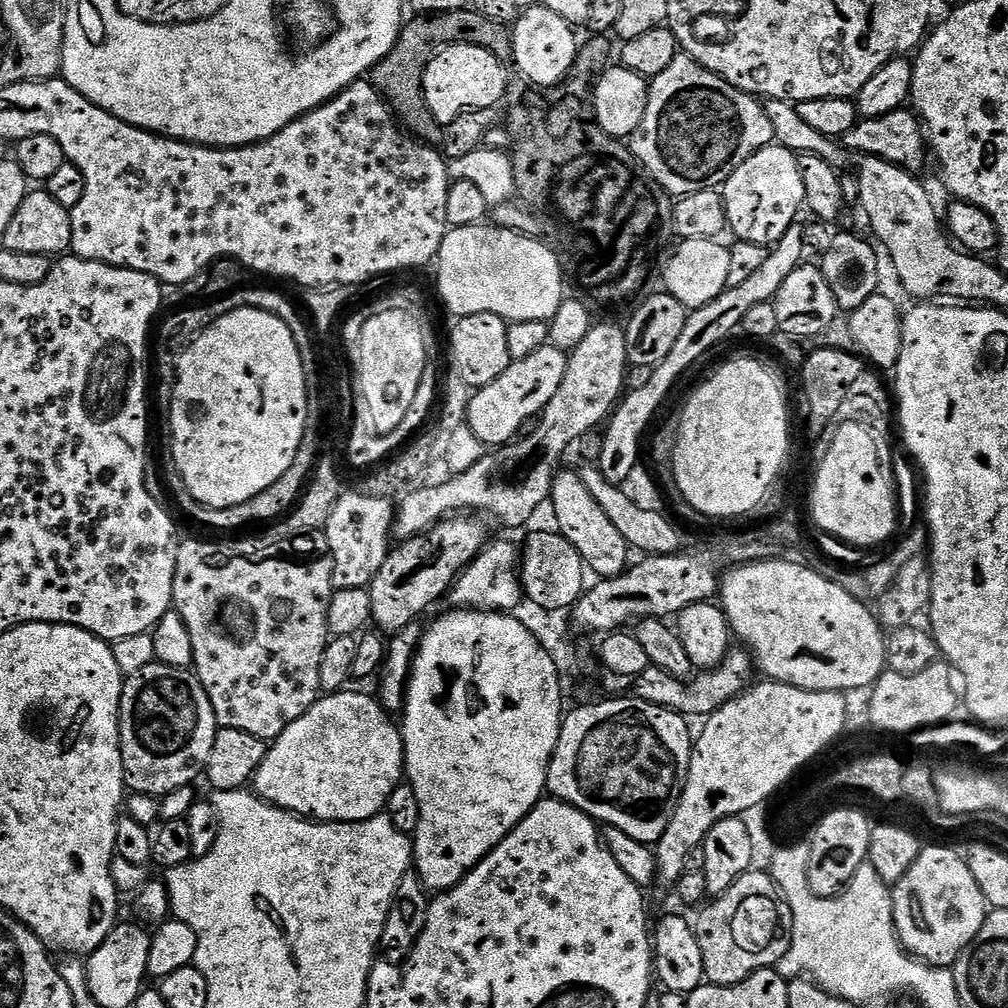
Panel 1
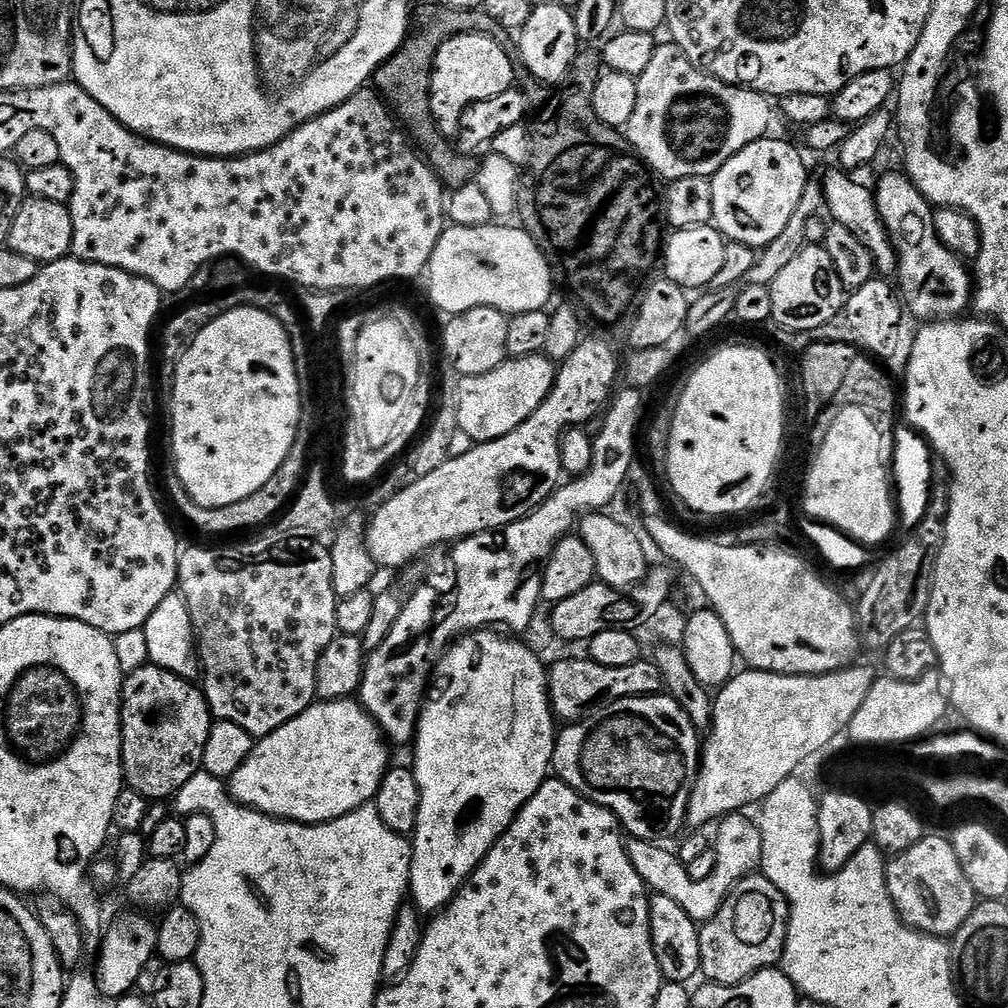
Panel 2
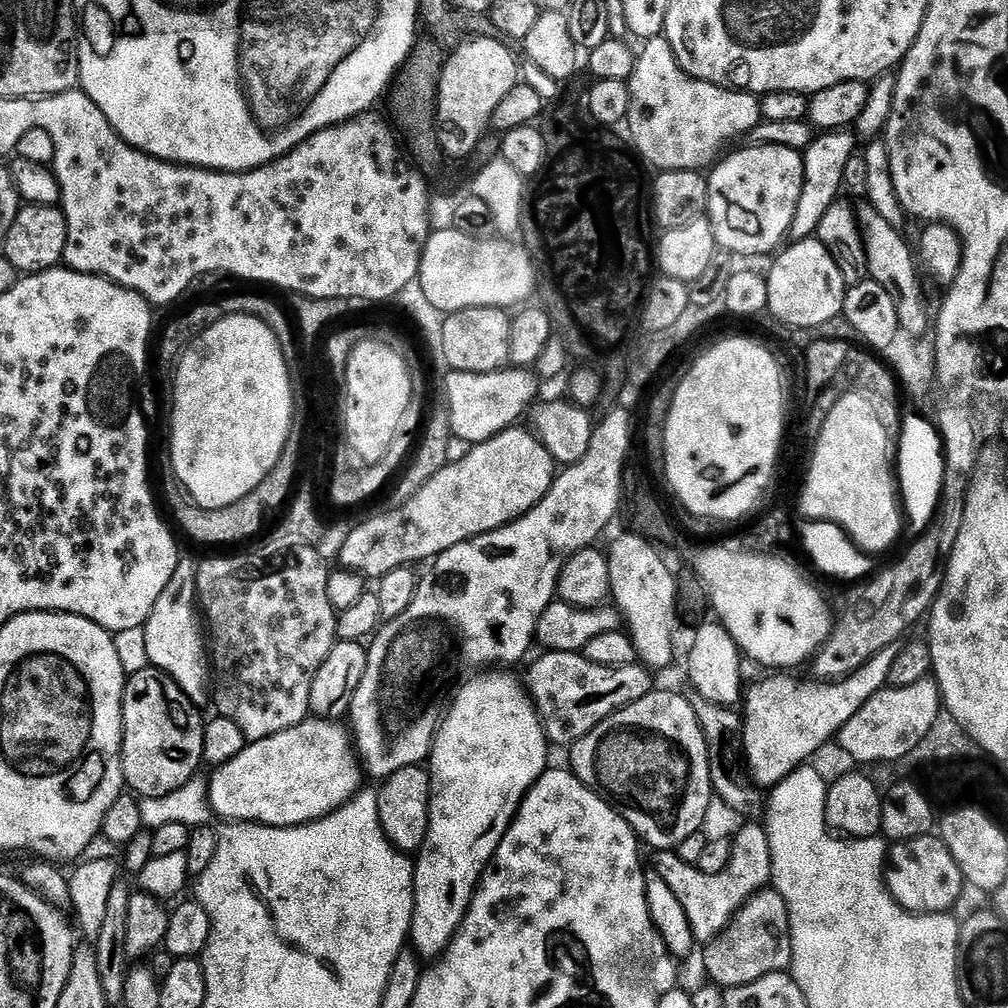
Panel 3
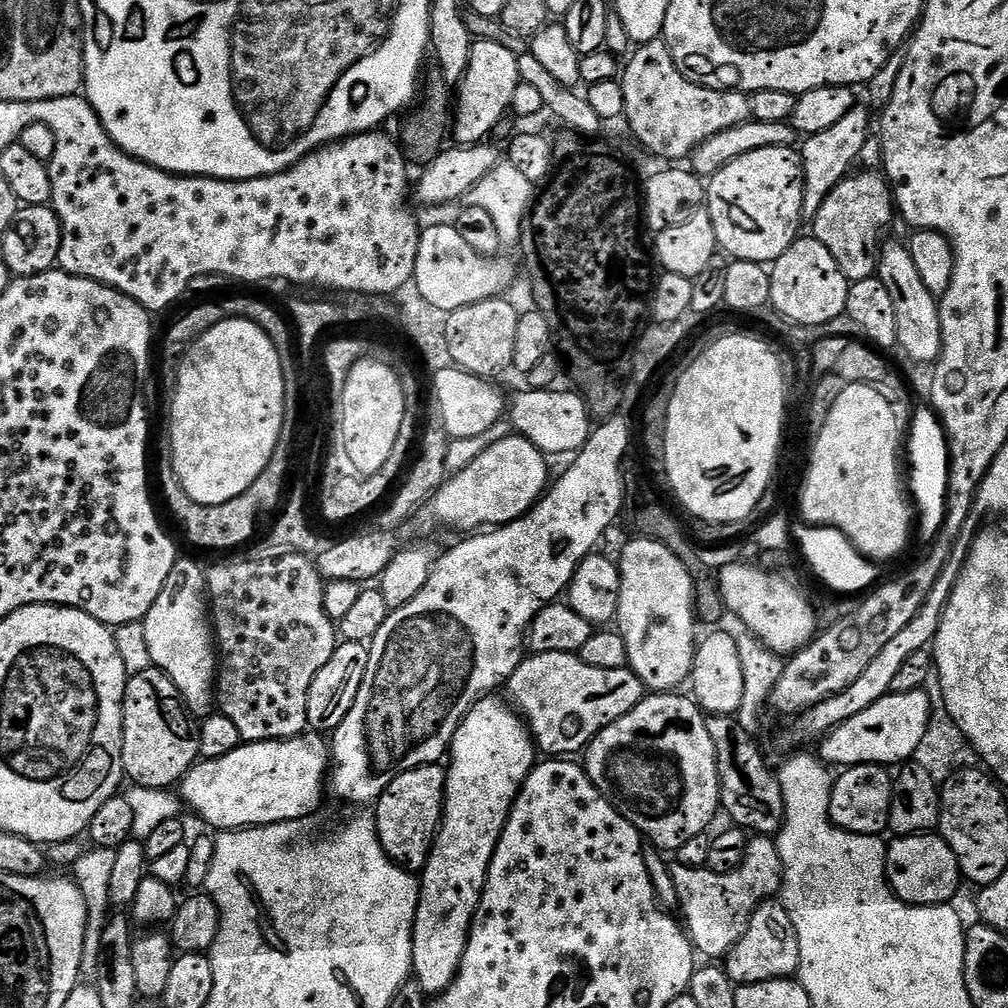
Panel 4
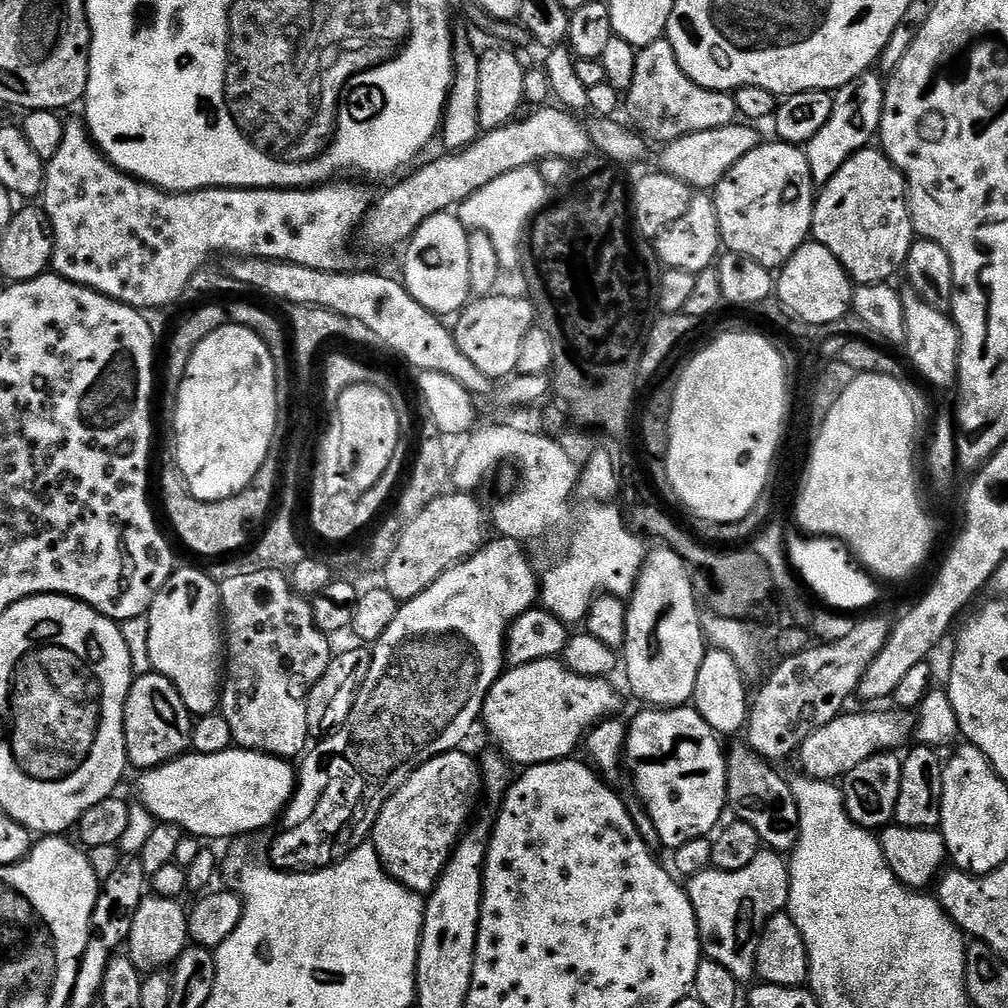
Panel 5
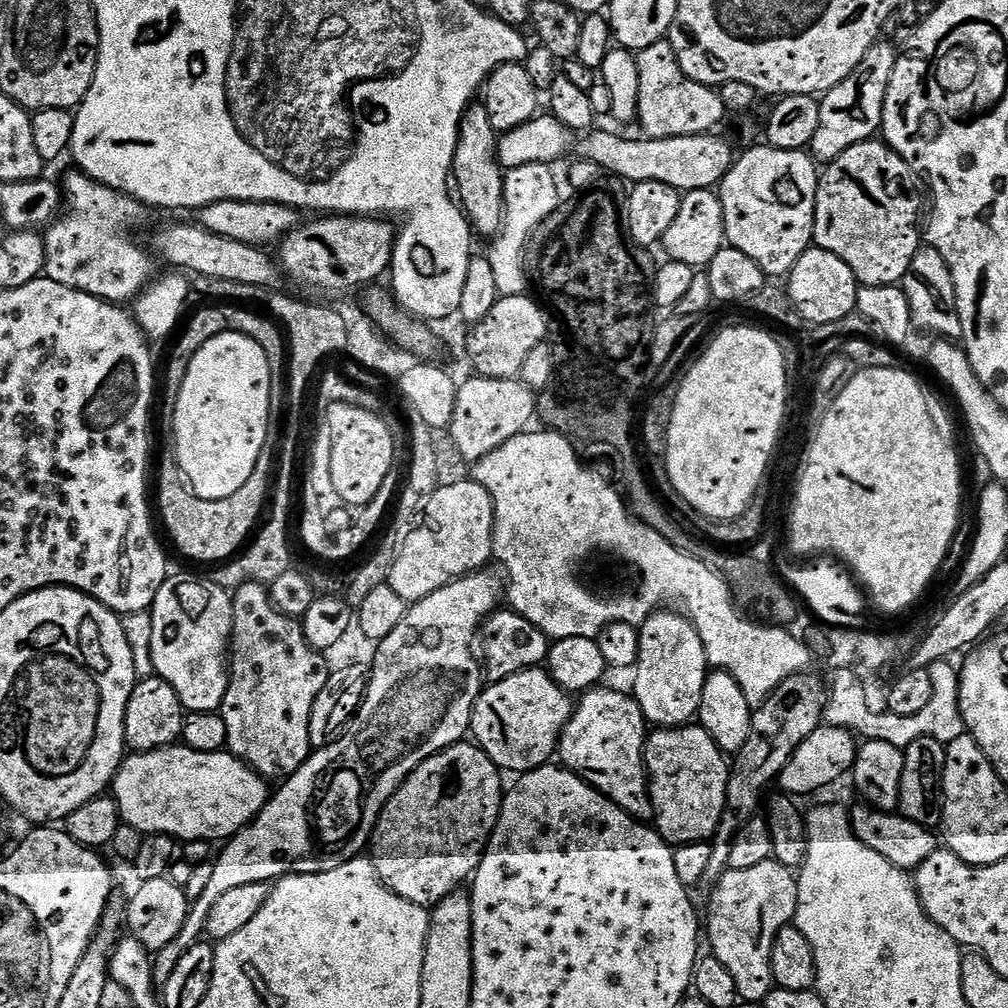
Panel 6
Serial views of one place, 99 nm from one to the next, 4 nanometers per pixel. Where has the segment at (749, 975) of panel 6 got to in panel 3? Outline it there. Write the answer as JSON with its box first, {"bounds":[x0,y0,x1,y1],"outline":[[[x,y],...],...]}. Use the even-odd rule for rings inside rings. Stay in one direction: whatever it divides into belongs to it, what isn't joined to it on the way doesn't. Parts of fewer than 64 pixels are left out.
{"bounds":[682,822,772,942],"outline":[[[756,822],[745,823],[731,841],[731,858],[726,870],[716,874],[716,880],[708,880],[708,888],[700,892],[700,900],[682,902],[682,910],[686,910],[686,918],[690,918],[690,926],[700,942],[711,942],[729,924],[738,909],[757,892],[767,889],[772,879],[767,828]]]}

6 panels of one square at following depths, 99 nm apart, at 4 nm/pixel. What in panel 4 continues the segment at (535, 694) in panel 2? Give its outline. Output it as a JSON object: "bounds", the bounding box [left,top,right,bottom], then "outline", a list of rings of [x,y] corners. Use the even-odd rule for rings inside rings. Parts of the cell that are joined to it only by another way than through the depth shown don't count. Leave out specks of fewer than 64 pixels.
{"bounds":[412,694,538,998],"outline":[[[496,694],[481,696],[454,734],[450,755],[446,760],[444,812],[440,816],[440,831],[436,834],[428,861],[418,876],[420,901],[412,927],[412,972],[414,979],[420,983],[421,990],[432,998],[452,985],[452,980],[460,969],[468,931],[476,907],[480,904],[480,895],[484,892],[484,879],[488,877],[492,855],[512,812],[512,804],[520,795],[520,788],[538,763],[538,749],[527,723],[498,697]]]}

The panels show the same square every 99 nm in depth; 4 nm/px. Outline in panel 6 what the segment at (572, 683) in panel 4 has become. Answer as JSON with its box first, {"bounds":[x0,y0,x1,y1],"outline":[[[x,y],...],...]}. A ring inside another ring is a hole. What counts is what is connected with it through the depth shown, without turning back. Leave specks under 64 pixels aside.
{"bounds":[470,667,573,773],"outline":[[[543,667],[527,668],[505,680],[489,683],[481,691],[472,711],[470,732],[497,768],[505,773],[532,772],[545,767],[551,761],[548,759],[557,755],[560,735],[568,725],[573,707],[573,697]]]}

